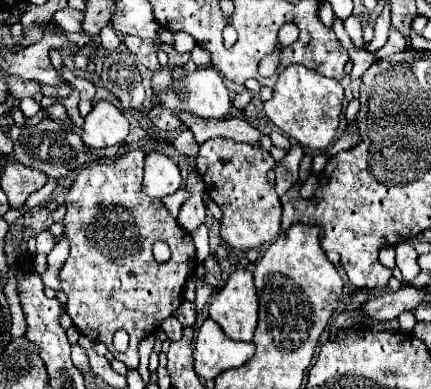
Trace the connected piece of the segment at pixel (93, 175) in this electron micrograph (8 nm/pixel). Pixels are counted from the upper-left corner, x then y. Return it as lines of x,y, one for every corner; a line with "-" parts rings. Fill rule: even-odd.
130,151
130,153
118,157
118,159
112,161
112,163
100,163
100,161
96,161
96,163
90,163
90,167
82,167
82,169
78,171
78,175
76,175
76,179
74,179
74,183
72,183
72,187
70,187
70,191
68,191
68,195
66,195
66,207
68,207
68,213
66,213
66,237
70,239
70,257
66,259
64,267
60,269
60,285
62,285
62,291
64,291
66,297
68,297
68,301
66,301
66,313
70,315
70,319
72,319
74,325
78,327
78,331
80,331
84,337
92,339
92,341
104,343
104,345
108,347
108,351
110,351
118,361
122,361
128,369
136,369
138,363
140,363
140,357
138,357
138,345
140,345
140,341
142,341
144,337
152,335
152,333
162,325
162,321
168,319
168,317
172,317
174,311
180,307
180,303
182,303
182,287
186,285
188,277
192,275
192,271
194,271
194,261
196,261
196,251
194,251
192,237
190,237
184,229
180,229
180,225
170,217
170,213
166,211
166,207
164,207
158,199
152,199
152,197
148,197
148,195
142,193
142,169
144,169
144,159
146,159
146,155
144,155
142,151
-
154,241
166,241
166,243
170,245
172,259
170,259
168,263
164,263
164,265
158,265
158,263
156,263
156,259
154,259
154,255
152,255
152,245
154,245
-
118,329
124,329
124,331
130,335
130,345
128,345
128,351
126,351
126,353
118,353
118,351
114,349
114,345
112,345
112,337
114,337
114,333
116,333

